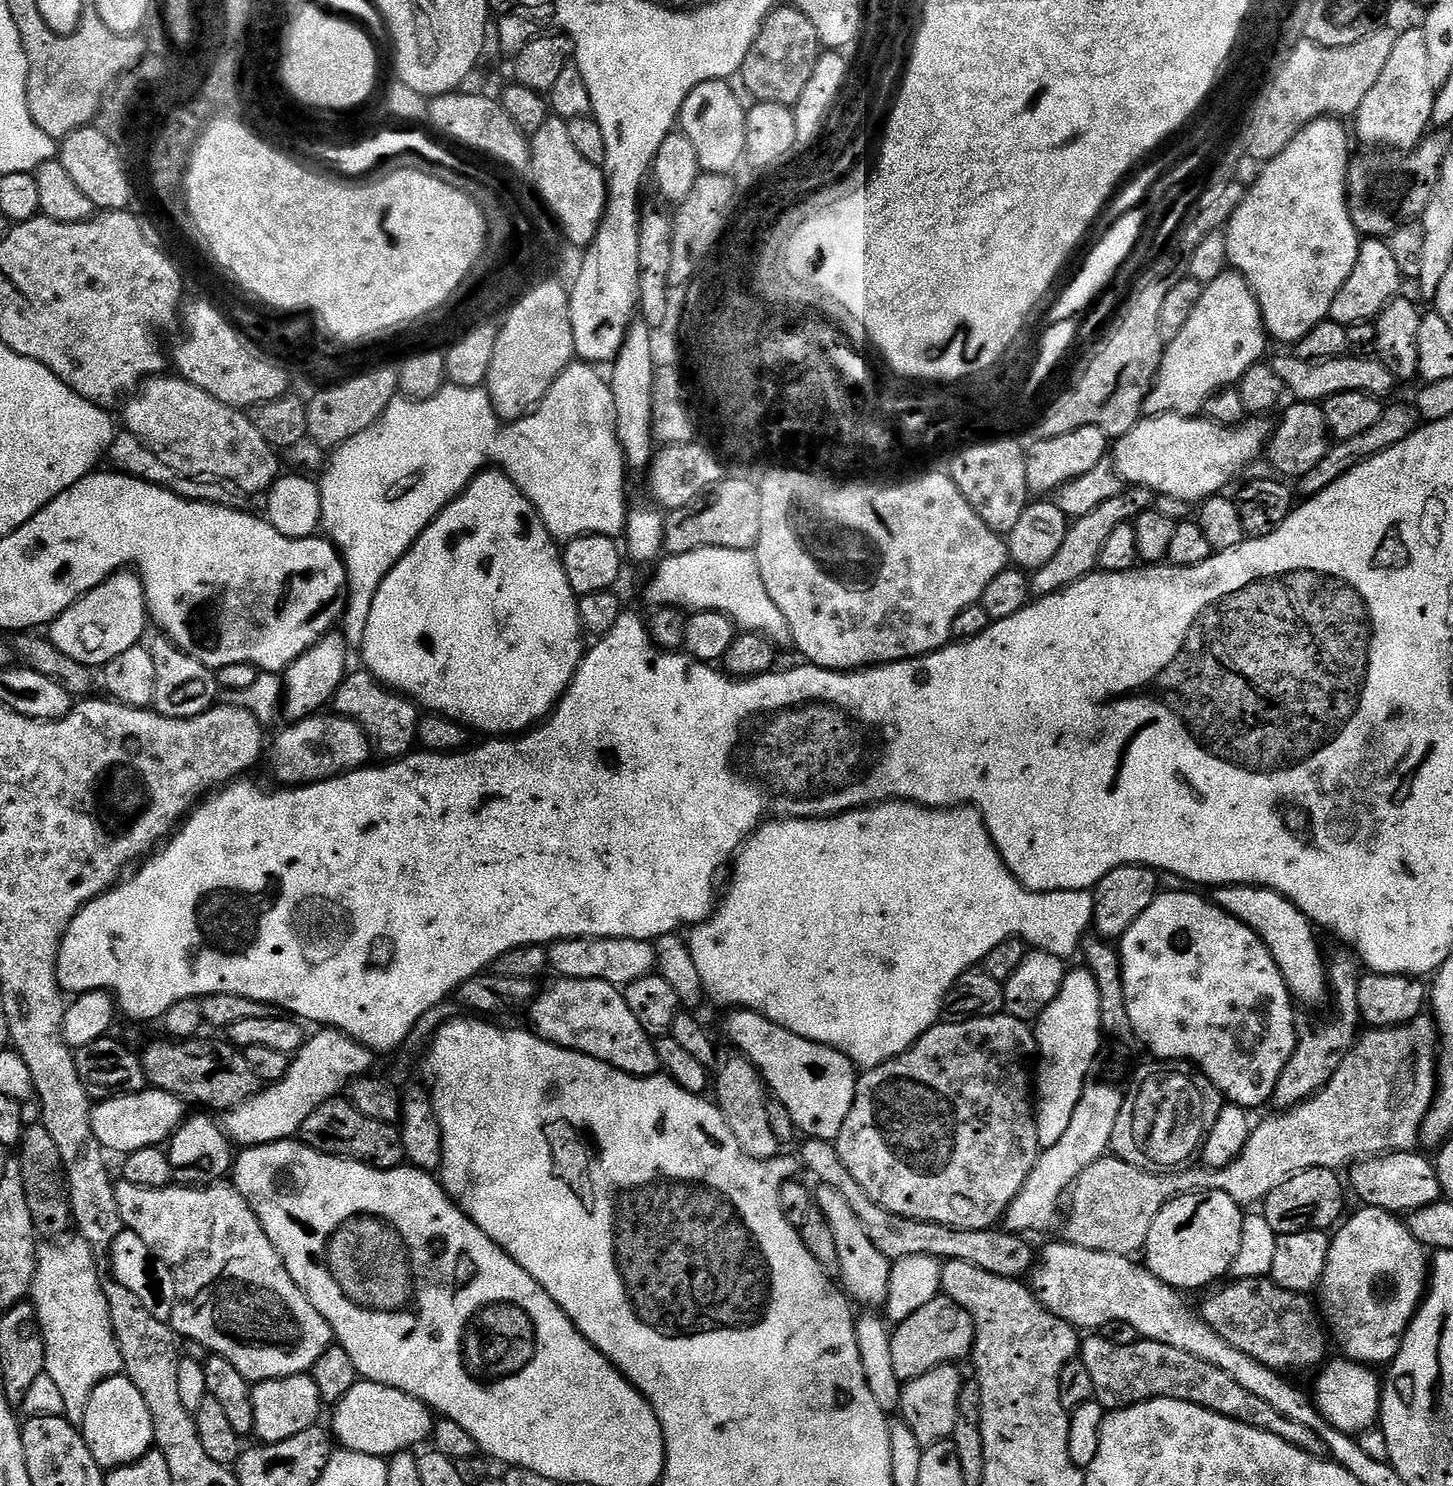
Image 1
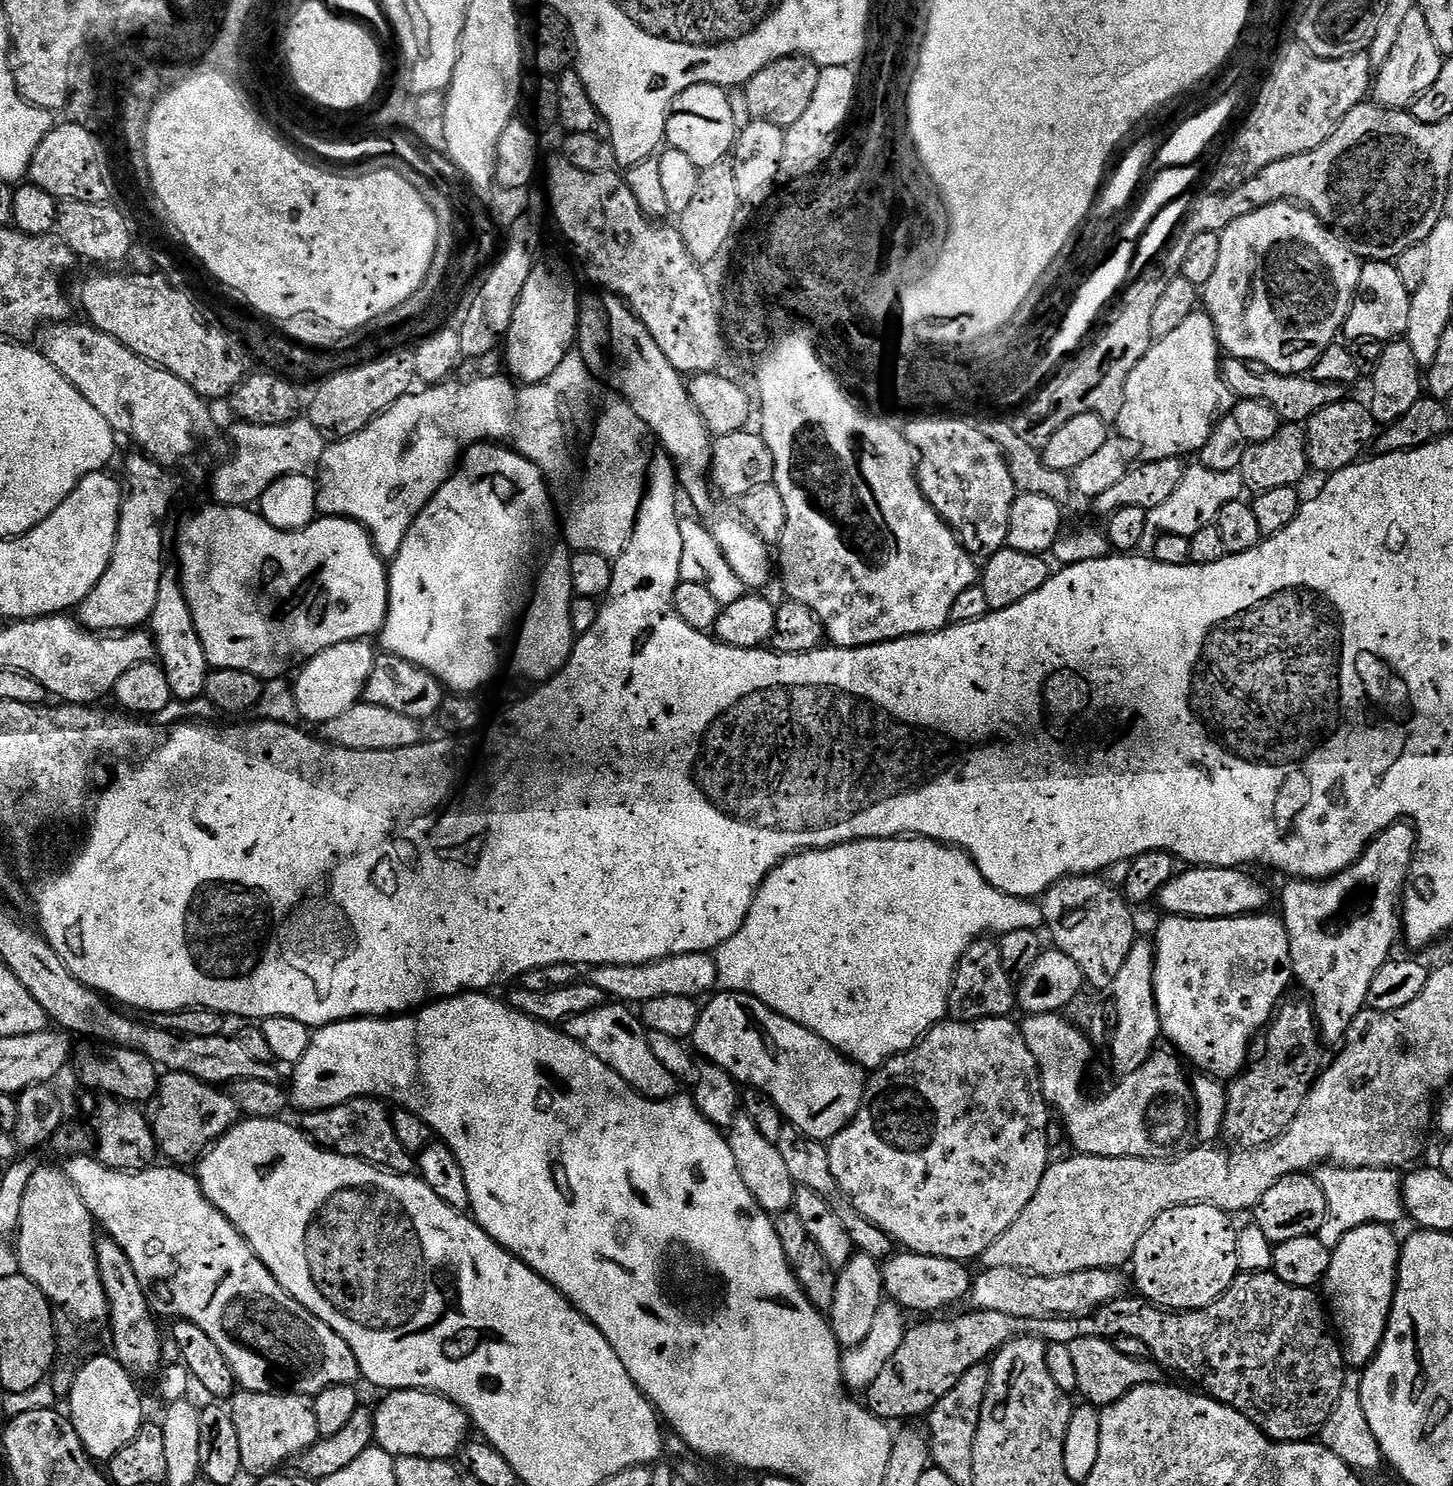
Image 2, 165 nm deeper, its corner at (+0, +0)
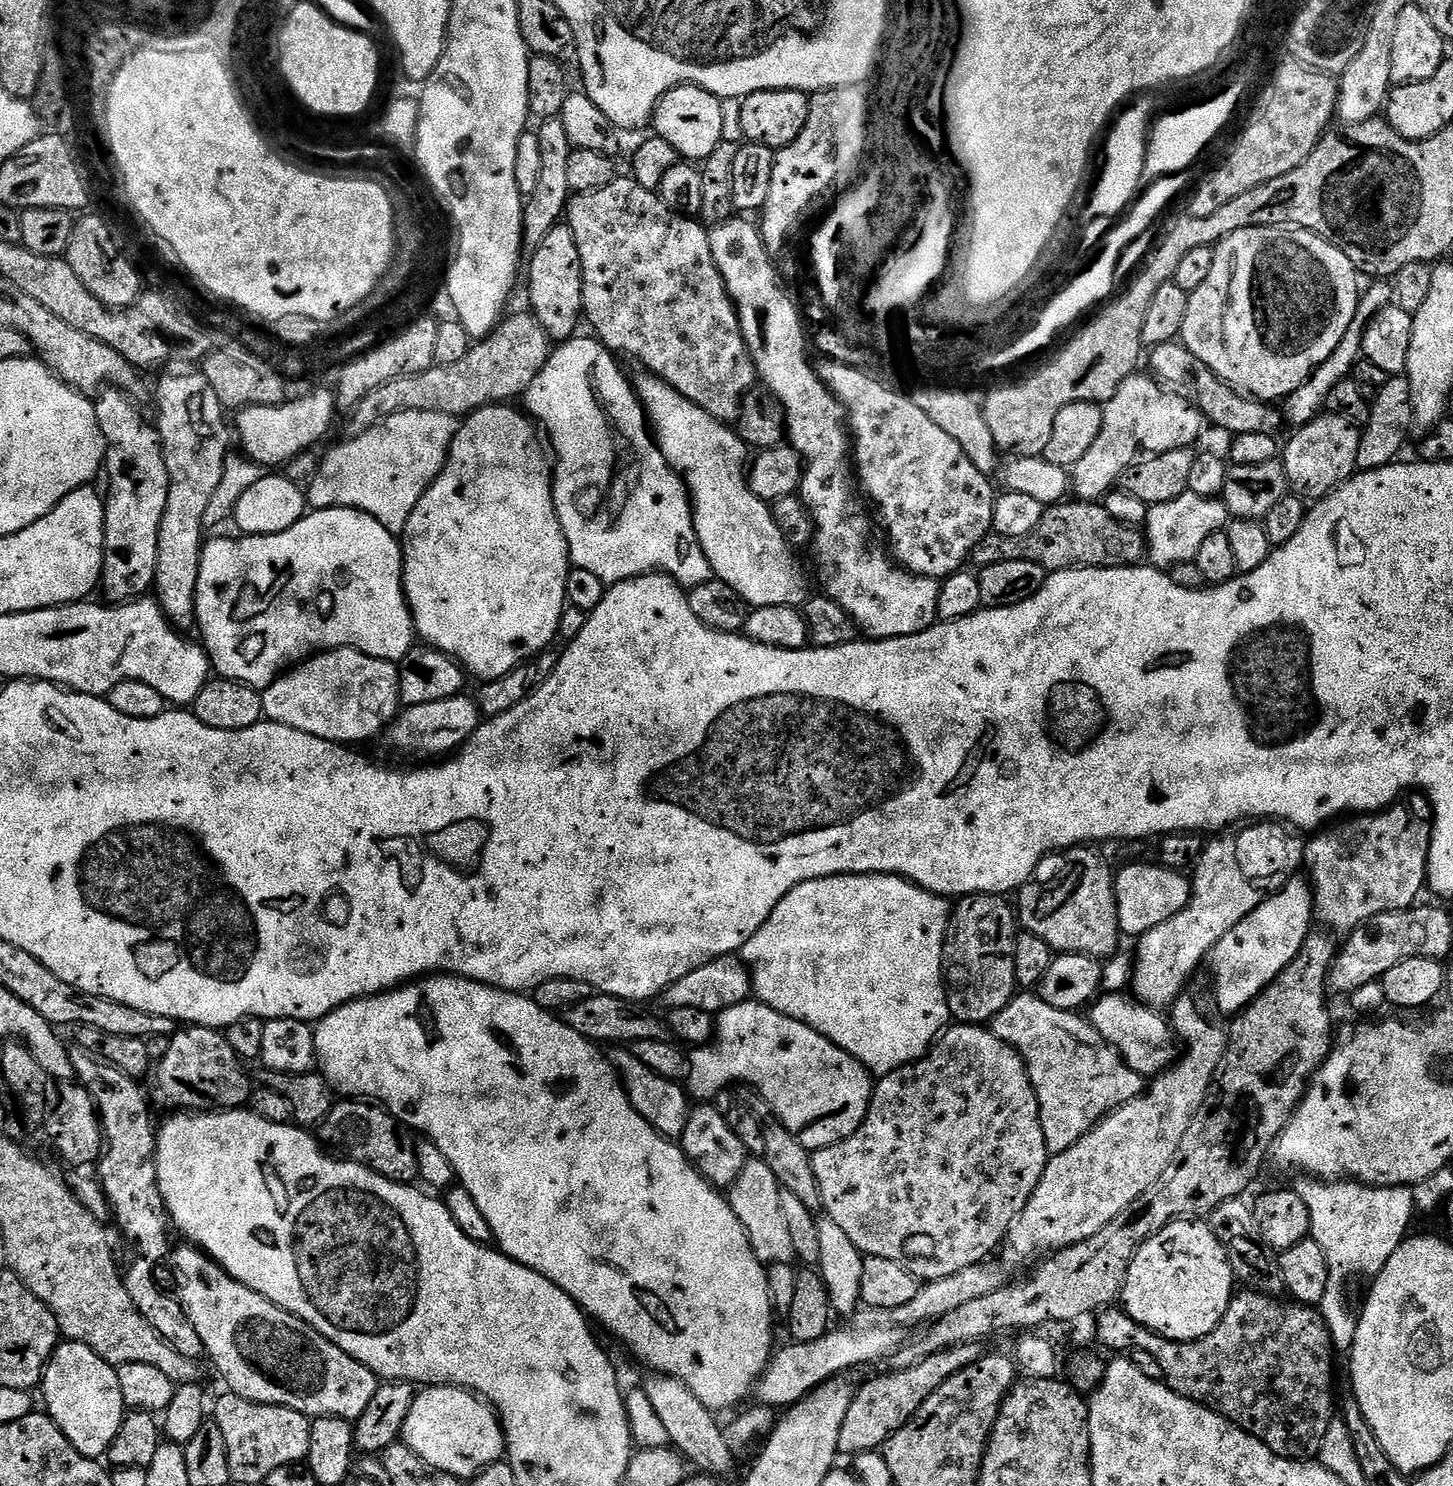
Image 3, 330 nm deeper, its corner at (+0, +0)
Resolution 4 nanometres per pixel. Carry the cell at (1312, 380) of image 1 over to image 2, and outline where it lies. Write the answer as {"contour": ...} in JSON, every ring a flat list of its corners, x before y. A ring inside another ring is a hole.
{"contour":[[1225,359,1222,364,1222,375,1233,397,1266,402,1270,406,1274,406,1274,410,1278,410,1281,421,1290,424,1303,425,1311,416,1318,414,1318,410,1336,404,1346,396,1346,388,1343,384,1318,382,1308,374,1299,376,1278,374,1274,370,1262,366,1262,362,1253,360]]}

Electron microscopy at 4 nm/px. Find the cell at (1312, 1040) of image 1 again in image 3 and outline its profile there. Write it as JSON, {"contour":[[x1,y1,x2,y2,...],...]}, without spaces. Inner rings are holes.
{"contour":[[1423,795,1413,796,1416,797,1413,798,1412,804,1397,802,1379,812,1353,815,1348,818,1352,820,1346,821,1345,824,1333,823,1317,831,1313,835,1317,836,1305,843,1306,864,1307,867,1312,867,1310,883,1314,889,1314,912,1319,923,1320,920,1324,923,1321,925,1337,933,1351,934,1355,928,1361,927,1380,912,1411,908,1421,899,1420,891,1426,888,1426,881,1430,876,1434,808]]}

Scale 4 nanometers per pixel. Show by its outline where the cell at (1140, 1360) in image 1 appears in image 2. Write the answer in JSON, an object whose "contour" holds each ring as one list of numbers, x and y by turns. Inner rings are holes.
{"contour":[[1078,1338,1068,1344,1070,1354,1074,1358,1074,1371,1078,1374,1076,1392,1084,1395,1092,1404,1097,1404,1097,1409,1109,1408,1118,1402,1130,1390,1147,1384,1159,1384,1165,1379,1165,1369,1161,1368,1155,1360,1149,1358,1126,1358,1126,1354,1116,1349,1115,1343,1102,1338]]}

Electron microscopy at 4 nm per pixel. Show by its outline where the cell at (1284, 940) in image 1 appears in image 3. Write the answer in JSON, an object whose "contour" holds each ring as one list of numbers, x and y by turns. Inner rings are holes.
{"contour":[[1159,862,1128,864,1116,872,1116,901,1120,914,1120,931,1139,938,1154,926,1174,918,1188,904,1192,896,1191,879,1183,871]]}

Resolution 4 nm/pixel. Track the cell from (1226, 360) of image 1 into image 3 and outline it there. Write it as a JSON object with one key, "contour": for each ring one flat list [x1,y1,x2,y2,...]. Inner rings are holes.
{"contour":[[1134,374,1126,378,1126,382,1114,394,1114,398,1107,401,1106,415,1100,440,1094,442,1094,446,1085,456,1074,465,1074,492,1080,498,1103,498,1108,495,1112,484,1116,479,1123,477,1137,463,1141,455,1140,448,1149,448,1147,451,1152,454,1159,454,1169,448,1187,448,1192,439,1195,438,1196,432,1200,432,1206,425,1203,415,1198,414,1184,400,1179,400,1176,396,1171,396,1151,375,1140,376]]}

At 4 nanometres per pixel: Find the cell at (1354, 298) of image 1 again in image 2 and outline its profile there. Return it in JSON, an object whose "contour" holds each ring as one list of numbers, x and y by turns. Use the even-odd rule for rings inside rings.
{"contour":[[1386,260,1367,261,1360,269,1356,297,1342,329,1343,339,1348,342,1391,342,1407,337,1411,305,1412,293,1408,292,1402,282,1395,263]]}

